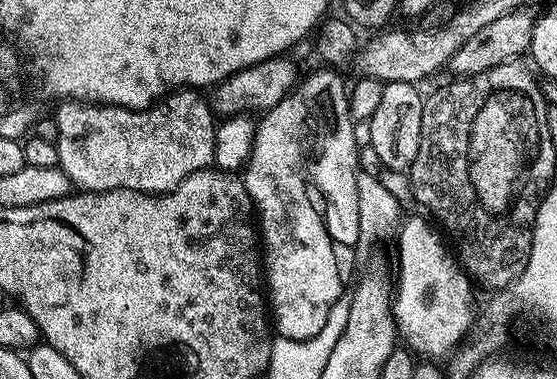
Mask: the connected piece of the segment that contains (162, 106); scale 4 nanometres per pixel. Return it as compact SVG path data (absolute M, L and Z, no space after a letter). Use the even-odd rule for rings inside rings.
M179 88L161 98L152 106L144 110L129 110L123 106L108 106L97 102L83 102L81 100L62 100L58 111L52 114L56 128L60 130L58 141L58 165L62 171L70 177L71 183L82 192L101 192L104 190L135 190L145 194L167 194L169 190L175 190L188 176L192 176L198 170L205 170L214 166L214 131L216 129L216 115L211 103L201 98L199 91L194 88Z

